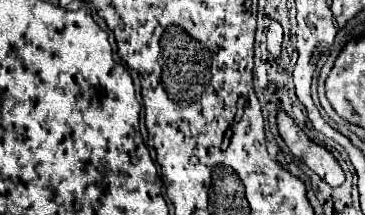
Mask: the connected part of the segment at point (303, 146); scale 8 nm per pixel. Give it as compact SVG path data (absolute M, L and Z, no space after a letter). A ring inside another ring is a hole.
M281 110L277 114L277 128L289 152L295 158L299 158L309 170L313 170L323 182L327 182L333 188L345 182L345 174L339 162L333 158L333 154L327 152L323 146L315 144L313 140L309 140L307 134Z

